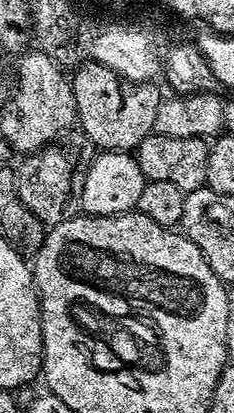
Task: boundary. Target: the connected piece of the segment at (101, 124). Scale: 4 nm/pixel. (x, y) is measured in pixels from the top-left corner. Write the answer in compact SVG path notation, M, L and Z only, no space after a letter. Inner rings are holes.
M92 60L85 62L84 66L75 75L72 73L69 78L73 100L75 101L78 129L83 129L84 136L93 145L99 146L95 148L98 148L100 151L134 151L141 144L141 140L145 140L154 131L161 93L159 94L155 84L136 84L131 81L124 81L118 74L115 74L110 68L103 66L99 62Z

